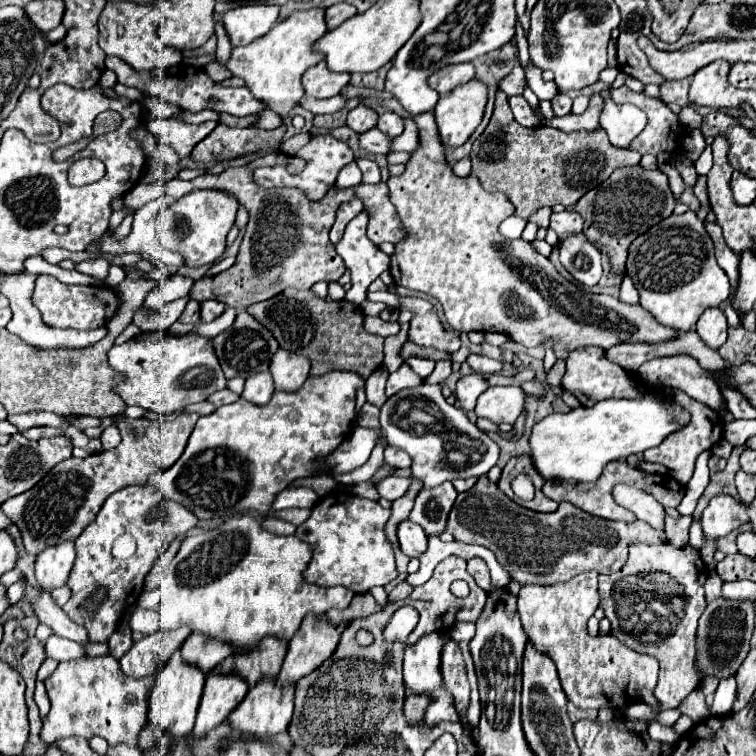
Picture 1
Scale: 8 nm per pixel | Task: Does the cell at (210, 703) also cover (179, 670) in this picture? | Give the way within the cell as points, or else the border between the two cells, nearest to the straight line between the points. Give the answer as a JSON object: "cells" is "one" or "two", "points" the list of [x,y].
{"cells":"two","points":[[192,734],[196,722],[197,712],[200,706],[200,701],[203,695],[207,674]]}

